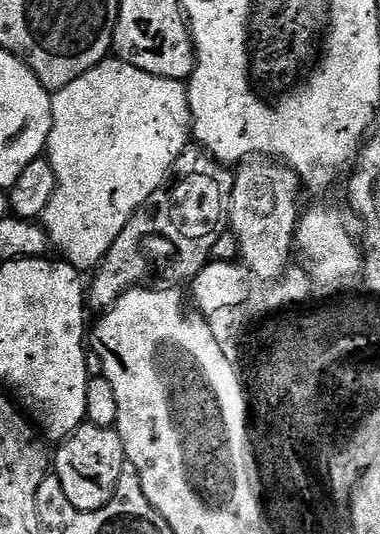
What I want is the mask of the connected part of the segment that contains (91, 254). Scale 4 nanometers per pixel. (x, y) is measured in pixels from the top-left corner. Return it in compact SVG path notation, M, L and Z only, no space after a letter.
M108 59L97 63L97 67L85 71L85 75L73 79L73 83L69 83L69 87L61 87L54 90L51 99L51 130L49 131L45 156L50 161L55 172L55 190L53 191L53 199L49 199L49 207L45 207L41 224L43 230L47 232L48 242L54 248L55 245L59 248L58 256L66 261L68 265L80 271L86 271L86 269L94 271L98 269L109 247L113 247L117 235L121 235L121 231L125 231L129 219L138 209L143 208L148 199L156 196L168 184L169 174L179 164L179 156L189 148L189 142L192 140L192 137L193 118L191 116L191 108L189 107L189 95L187 94L186 84L181 81L174 81L173 79L165 79L164 77L154 77L149 75L149 71L141 71L124 61Z

